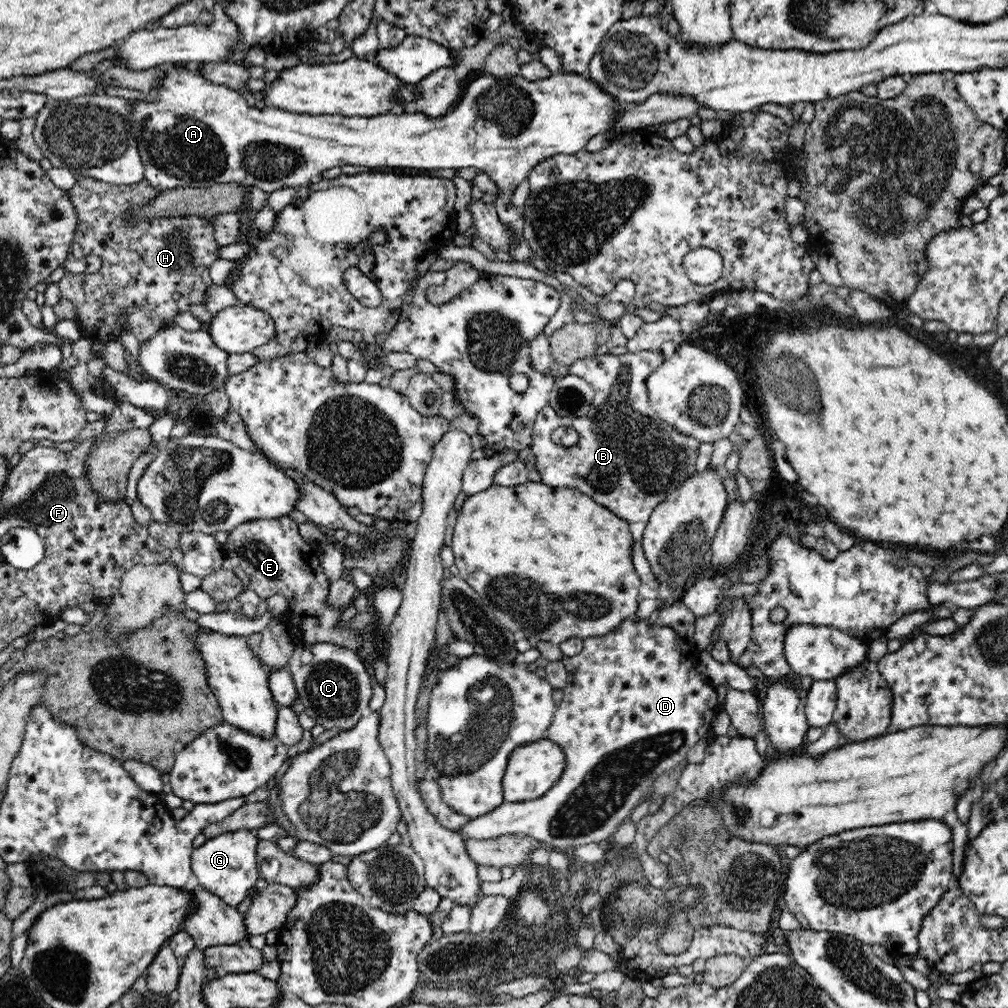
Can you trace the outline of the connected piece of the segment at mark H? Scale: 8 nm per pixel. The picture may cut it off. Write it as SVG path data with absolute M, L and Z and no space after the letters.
M88 176L80 177L69 190L74 208L78 211L80 228L76 232L73 244L73 256L81 258L96 254L102 259L101 269L91 274L65 272L58 282L61 297L66 298L75 307L74 322L80 332L84 332L91 341L110 342L121 338L118 318L123 316L124 327L132 331L139 342L148 343L154 339L162 328L170 327L170 316L186 312L190 304L202 304L206 300L206 288L212 286L208 276L210 264L218 258L218 243L214 240L214 227L202 216L174 216L174 218L144 218L135 220L129 212L146 203L151 203L159 194L148 180L138 184L114 185Z

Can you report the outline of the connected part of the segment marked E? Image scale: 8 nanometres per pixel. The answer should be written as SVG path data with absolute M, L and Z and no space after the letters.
M288 515L277 519L258 519L239 524L228 533L227 542L224 545L226 557L228 557L228 567L233 569L244 587L257 592L261 599L267 599L273 594L283 594L287 598L288 615L281 617L280 620L292 635L296 646L312 647L318 643L332 643L356 650L360 659L370 660L376 652L374 646L378 646L378 638L372 638L370 634L362 634L358 630L342 630L337 626L340 612L332 610L332 607L340 606L330 604L330 582L320 565L321 548L322 545L317 541L304 539L304 535L300 533L300 524L296 523L294 519L290 519Z

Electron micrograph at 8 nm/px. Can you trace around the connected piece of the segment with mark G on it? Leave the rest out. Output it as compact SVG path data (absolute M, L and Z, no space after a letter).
M239 829L237 832L223 833L208 839L193 850L193 874L206 891L218 896L228 906L238 908L248 896L252 896L260 877L257 863L258 842L255 832L248 829Z

